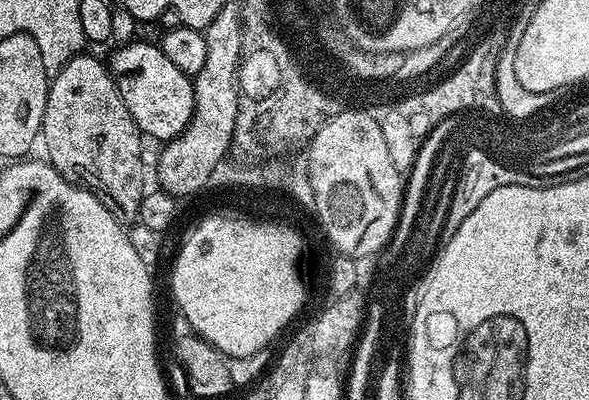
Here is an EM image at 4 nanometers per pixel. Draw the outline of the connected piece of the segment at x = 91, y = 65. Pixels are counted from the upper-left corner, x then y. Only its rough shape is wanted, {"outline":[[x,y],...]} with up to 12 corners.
{"outline":[[110,69],[50,79],[46,161],[131,224],[143,142]]}

